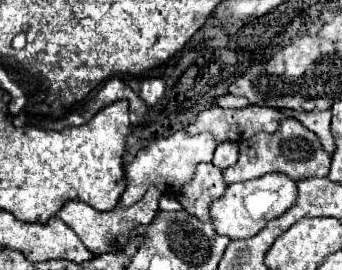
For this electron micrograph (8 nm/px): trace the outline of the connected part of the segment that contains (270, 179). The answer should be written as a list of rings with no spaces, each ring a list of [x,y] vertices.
[[[269,173],[251,181],[233,183],[227,187],[221,199],[211,203],[211,223],[219,235],[227,235],[229,239],[247,239],[257,235],[271,219],[277,219],[289,211],[295,205],[295,199],[297,183],[283,173]]]

